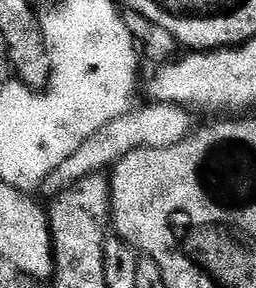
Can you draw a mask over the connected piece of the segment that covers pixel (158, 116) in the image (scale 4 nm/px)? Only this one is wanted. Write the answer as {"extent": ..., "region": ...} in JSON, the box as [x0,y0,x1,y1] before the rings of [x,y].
{"extent":[41,102,191,198],"region":[[[150,102],[147,105],[147,108],[138,106],[120,118],[112,118],[108,126],[100,126],[100,130],[96,130],[92,138],[85,140],[80,150],[76,150],[76,154],[64,158],[64,162],[60,162],[60,166],[56,166],[52,174],[48,174],[48,178],[42,183],[41,191],[47,192],[47,197],[53,198],[65,188],[71,188],[73,184],[80,182],[80,178],[109,169],[128,154],[132,154],[132,150],[176,146],[185,136],[190,135],[191,113],[187,109],[180,107],[179,104]]]}

